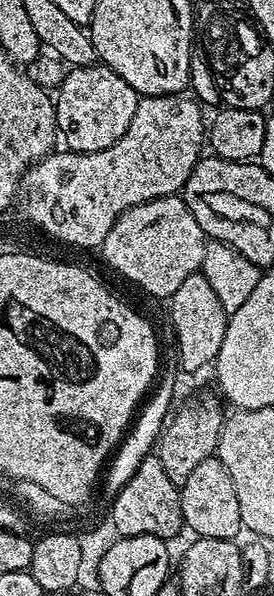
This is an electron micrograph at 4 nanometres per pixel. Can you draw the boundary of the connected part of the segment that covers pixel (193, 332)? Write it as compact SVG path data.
M202 271L194 272L169 297L171 324L175 327L175 344L179 347L179 364L187 372L199 372L203 367L214 365L225 338L229 313L221 306L213 286L203 277Z

